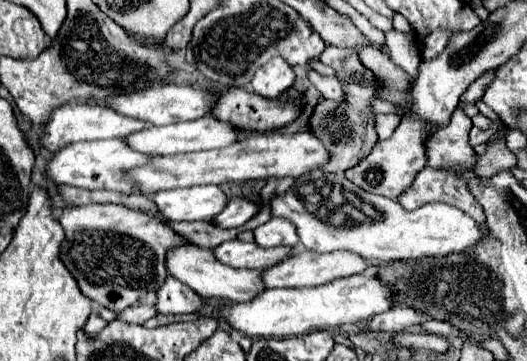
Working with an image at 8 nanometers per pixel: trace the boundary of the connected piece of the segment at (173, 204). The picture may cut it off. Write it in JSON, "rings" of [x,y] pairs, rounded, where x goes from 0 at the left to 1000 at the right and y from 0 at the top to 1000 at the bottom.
{"rings":[[[416,515],[332,521],[294,537],[302,587],[328,615],[400,609],[423,582],[423,571],[431,571],[431,560],[431,537]]]}

